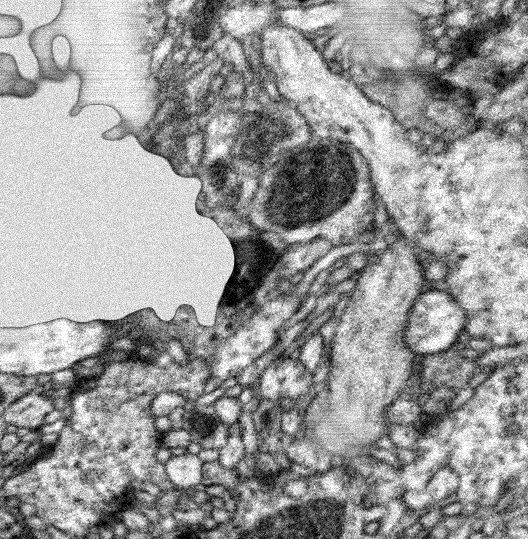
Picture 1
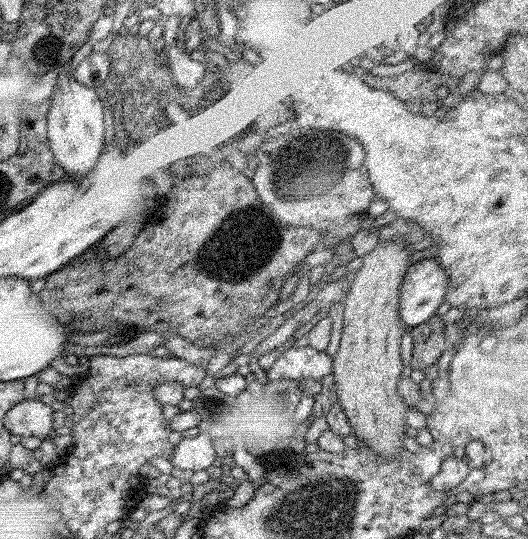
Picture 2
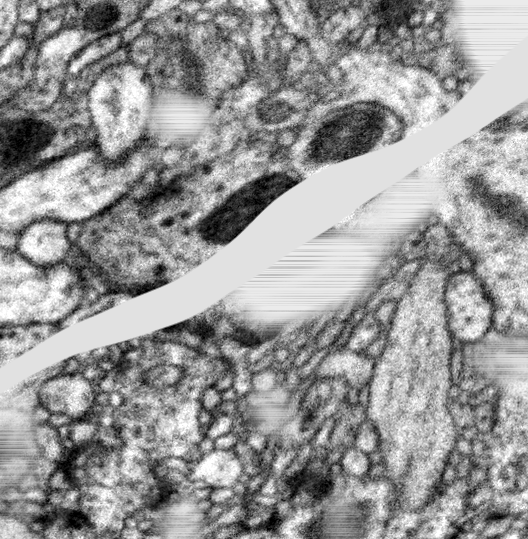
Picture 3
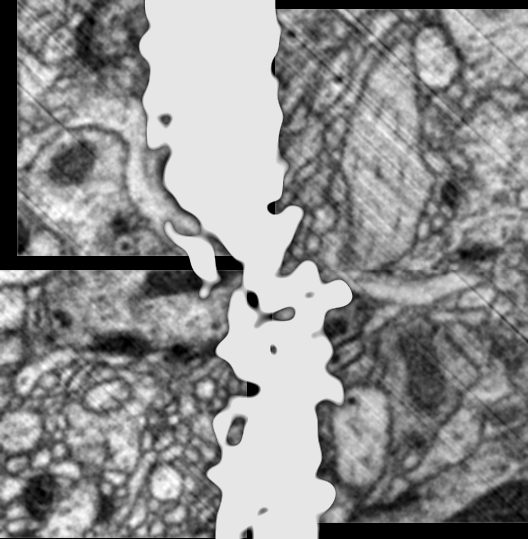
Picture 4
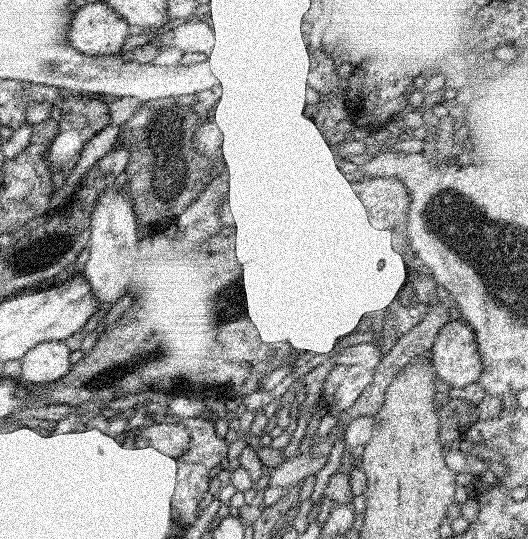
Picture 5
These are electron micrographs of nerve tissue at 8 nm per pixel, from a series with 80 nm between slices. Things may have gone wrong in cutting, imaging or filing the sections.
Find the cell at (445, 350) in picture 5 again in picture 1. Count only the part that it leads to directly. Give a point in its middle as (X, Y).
(437, 318)

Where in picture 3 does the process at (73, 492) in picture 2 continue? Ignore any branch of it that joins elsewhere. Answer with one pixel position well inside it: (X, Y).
(159, 422)

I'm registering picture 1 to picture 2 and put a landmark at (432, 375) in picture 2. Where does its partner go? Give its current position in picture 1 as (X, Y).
(442, 400)

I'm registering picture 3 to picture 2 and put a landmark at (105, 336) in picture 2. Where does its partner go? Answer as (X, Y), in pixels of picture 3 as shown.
(138, 285)

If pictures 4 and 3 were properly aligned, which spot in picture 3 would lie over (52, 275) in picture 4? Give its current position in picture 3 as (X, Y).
(95, 217)

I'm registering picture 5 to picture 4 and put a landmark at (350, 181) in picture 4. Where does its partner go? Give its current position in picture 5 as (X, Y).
(371, 474)

